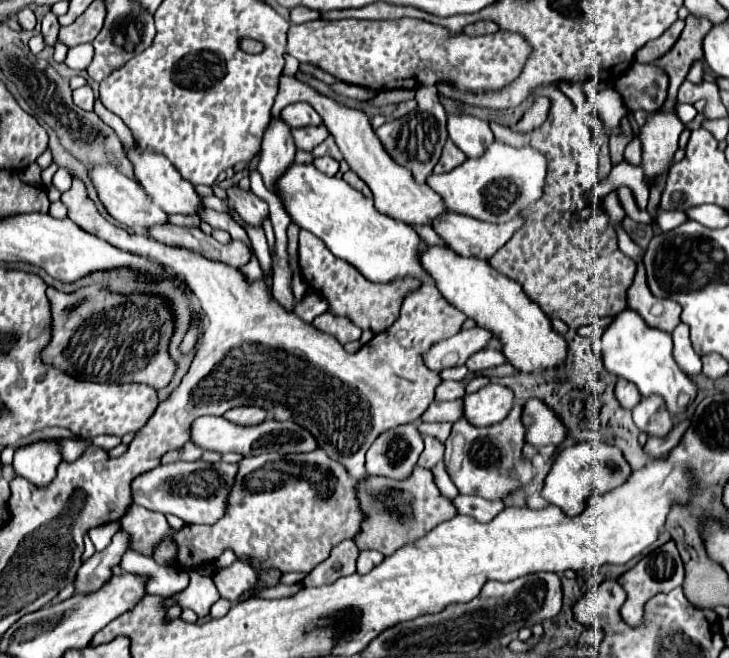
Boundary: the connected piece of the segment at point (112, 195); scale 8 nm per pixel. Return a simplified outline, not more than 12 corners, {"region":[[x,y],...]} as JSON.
{"region":[[112,164],[88,166],[100,202],[146,232],[168,216]]}

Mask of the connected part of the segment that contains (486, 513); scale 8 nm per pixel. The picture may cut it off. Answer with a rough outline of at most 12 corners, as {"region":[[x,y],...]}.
{"region":[[456,496],[458,514],[478,522],[504,510],[502,500],[480,496]]}

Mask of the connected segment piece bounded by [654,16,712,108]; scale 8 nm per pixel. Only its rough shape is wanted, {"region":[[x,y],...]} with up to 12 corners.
{"region":[[688,16],[674,48],[654,62],[670,76],[664,108],[674,104],[690,66],[704,60],[712,22]]}

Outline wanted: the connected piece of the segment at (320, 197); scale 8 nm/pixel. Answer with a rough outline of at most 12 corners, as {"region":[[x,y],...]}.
{"region":[[292,162],[276,196],[368,280],[430,280],[420,236],[342,178]]}

